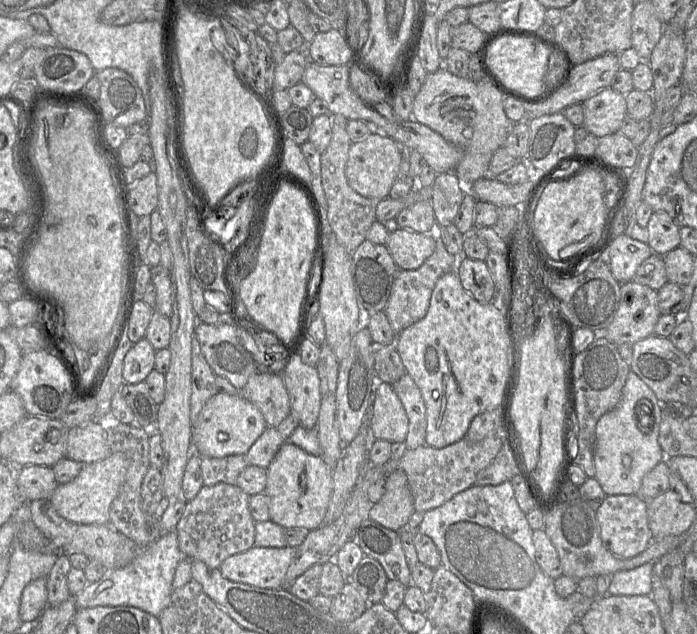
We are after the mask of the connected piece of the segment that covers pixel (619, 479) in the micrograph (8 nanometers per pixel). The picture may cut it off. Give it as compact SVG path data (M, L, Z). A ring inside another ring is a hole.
M630 370L619 404L605 413L596 424L594 478L600 483L606 495L639 494L644 476L657 464L666 460L666 455L658 443L661 419L662 403L654 392ZM642 399L647 399L652 403L654 424L649 432L643 432L639 428L640 416L649 416L643 405L640 405Z

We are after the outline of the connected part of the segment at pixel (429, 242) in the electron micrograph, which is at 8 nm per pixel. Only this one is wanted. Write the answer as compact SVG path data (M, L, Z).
M399 228L389 234L386 247L399 269L416 270L434 252L436 236Z

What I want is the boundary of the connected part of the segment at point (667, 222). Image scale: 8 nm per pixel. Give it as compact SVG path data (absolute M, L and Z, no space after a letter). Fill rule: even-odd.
M655 211L647 225L648 245L654 253L664 256L680 246L680 226L665 211Z

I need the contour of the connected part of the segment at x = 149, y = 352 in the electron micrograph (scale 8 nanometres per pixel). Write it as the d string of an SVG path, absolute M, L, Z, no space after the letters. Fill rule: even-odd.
M144 337L133 344L123 361L122 378L125 384L143 382L154 369L156 350Z

